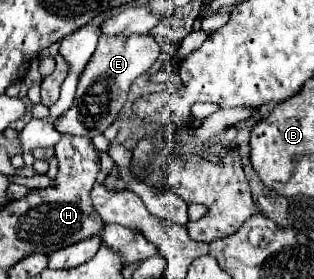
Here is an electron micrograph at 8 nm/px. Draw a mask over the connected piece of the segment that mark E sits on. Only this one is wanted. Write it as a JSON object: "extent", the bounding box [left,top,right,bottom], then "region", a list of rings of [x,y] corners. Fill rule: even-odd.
{"extent":[54,35,160,139],"region":[[[102,35],[96,47],[96,53],[92,55],[84,73],[80,75],[74,105],[56,119],[56,125],[54,125],[56,131],[74,133],[90,139],[96,135],[102,135],[112,125],[120,109],[124,107],[132,81],[138,75],[146,73],[152,67],[152,63],[158,59],[158,55],[160,55],[160,45],[152,35],[132,35],[126,39]],[[100,83],[104,85],[102,91],[96,87]]]}

